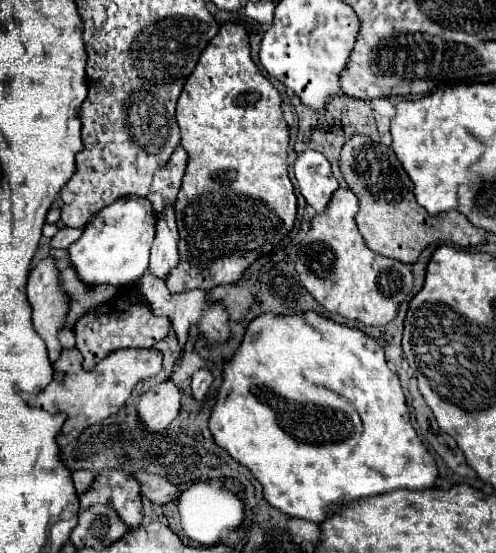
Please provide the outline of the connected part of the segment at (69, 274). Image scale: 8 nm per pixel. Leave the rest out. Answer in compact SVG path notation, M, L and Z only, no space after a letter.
M68 258L56 260L56 266L58 266L58 272L60 272L60 276L58 276L60 290L70 300L70 310L68 310L64 328L72 330L72 326L76 324L78 318L82 318L90 310L98 308L100 304L104 304L104 302L108 302L108 300L112 300L116 296L116 288L114 286L94 286L94 288L84 286L76 278L76 272L72 270Z

